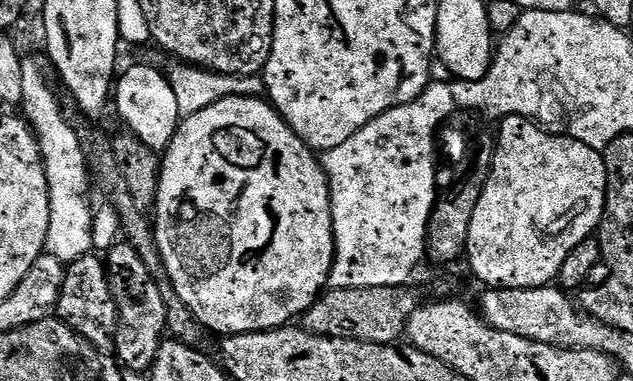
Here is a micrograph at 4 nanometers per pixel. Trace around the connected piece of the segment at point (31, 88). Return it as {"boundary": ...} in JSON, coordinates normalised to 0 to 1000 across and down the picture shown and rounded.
{"boundary":[[[46,150],[33,171],[35,299],[49,325],[62,365],[68,404],[68,430],[77,486],[77,612],[74,614],[73,667],[90,675],[100,693],[114,690],[128,675],[145,667],[150,638],[150,564],[137,525],[141,451],[137,415],[125,378],[123,341],[106,325],[93,260],[74,220],[74,197],[62,178],[62,165]]]}

